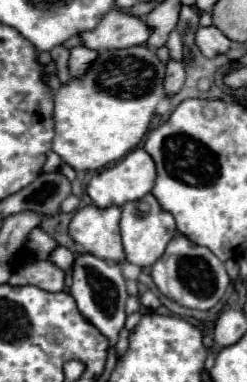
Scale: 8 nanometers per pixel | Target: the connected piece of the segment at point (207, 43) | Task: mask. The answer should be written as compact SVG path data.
M200 27L196 33L196 45L200 47L200 51L206 57L216 57L222 53L228 53L230 49L230 39L226 39L226 35L222 35L222 31L218 31L216 27Z

